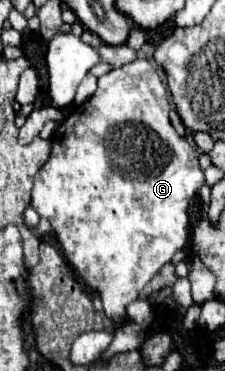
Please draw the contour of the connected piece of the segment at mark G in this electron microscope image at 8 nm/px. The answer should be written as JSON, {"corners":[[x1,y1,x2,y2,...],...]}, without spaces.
{"corners":[[135,59,135,61,131,61,131,63,127,63,127,65,119,67,119,69,111,69,109,73,101,75,99,81,97,81,95,95,89,101,85,101,83,105,79,105,73,111,73,115,69,115,59,125,59,129,53,133,49,161,35,175,35,183,33,183,33,191,31,191,31,197,33,197,31,205,35,207,35,211,41,217,45,217,53,225,53,229,57,233,57,239,61,235,61,241,59,241,61,251,67,257,69,265,77,271,77,277,81,277,81,281,101,297,103,311,111,319,119,321,119,319,125,319,127,305,133,303,137,299,137,295,141,293,141,289,151,281,151,277,165,263,171,261,173,253,187,247,187,243,189,243,189,215,187,215,187,209,189,209,189,201,197,195,201,185,205,185,205,179,203,179,203,171,199,169,197,155,195,155,193,147,173,129,173,125,169,121,169,99,167,99,167,91,163,87,157,71,153,69,153,65,147,59]]}

